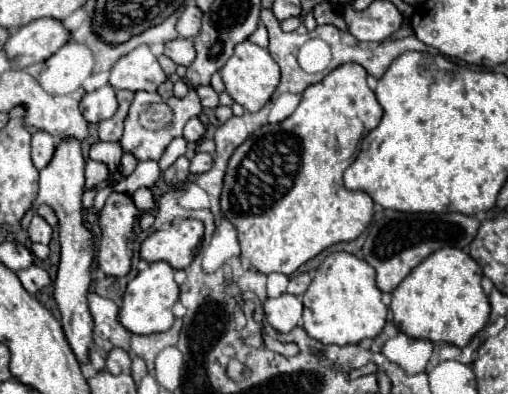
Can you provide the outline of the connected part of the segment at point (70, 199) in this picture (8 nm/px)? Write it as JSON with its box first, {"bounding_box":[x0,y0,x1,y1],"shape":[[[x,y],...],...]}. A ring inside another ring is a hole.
{"bounding_box":[20,139,94,361],"shape":[[[60,139],[56,145],[56,151],[52,155],[52,161],[40,171],[40,193],[32,207],[21,219],[20,224],[27,230],[38,205],[46,203],[50,205],[58,215],[58,227],[60,227],[60,265],[56,275],[56,303],[62,313],[62,329],[66,333],[66,339],[78,357],[78,361],[88,359],[88,347],[92,341],[92,317],[88,311],[86,293],[90,287],[90,263],[94,257],[94,243],[90,231],[84,227],[82,221],[82,193],[84,193],[84,157],[78,139]]]}

